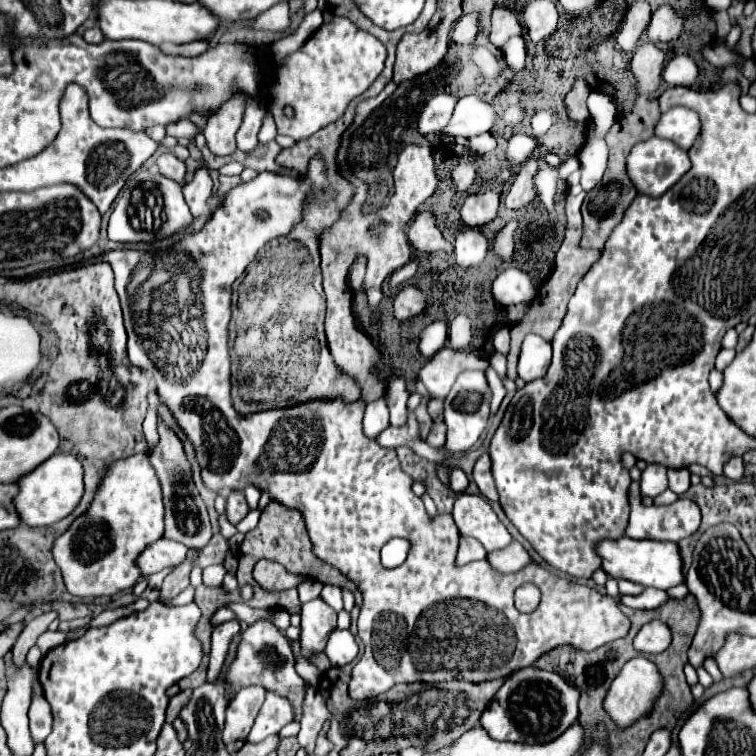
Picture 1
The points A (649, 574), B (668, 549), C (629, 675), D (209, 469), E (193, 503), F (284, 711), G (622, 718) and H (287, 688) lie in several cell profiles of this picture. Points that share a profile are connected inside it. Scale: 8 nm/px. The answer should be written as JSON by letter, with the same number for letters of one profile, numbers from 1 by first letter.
{"A":1,"B":1,"C":2,"D":3,"E":4,"F":5,"G":2,"H":6}

